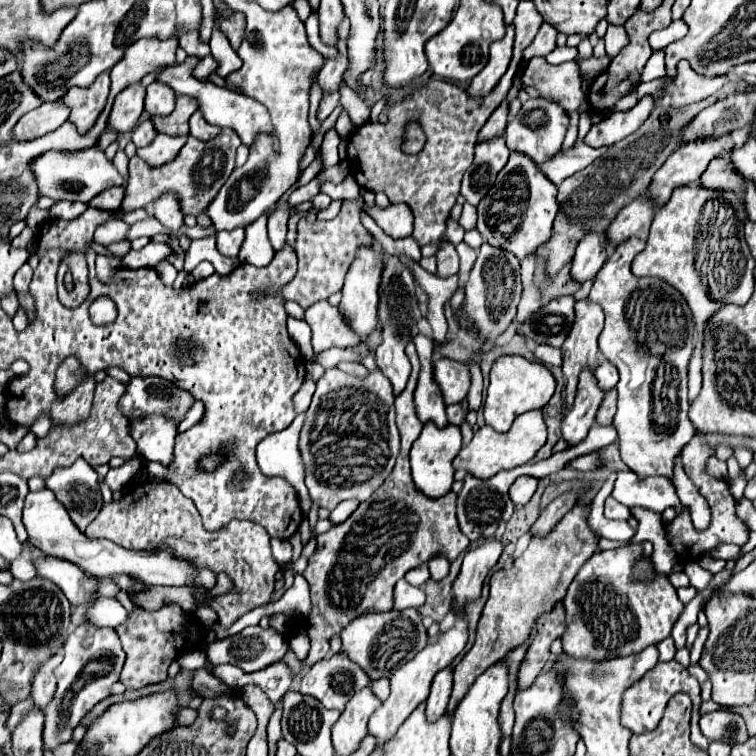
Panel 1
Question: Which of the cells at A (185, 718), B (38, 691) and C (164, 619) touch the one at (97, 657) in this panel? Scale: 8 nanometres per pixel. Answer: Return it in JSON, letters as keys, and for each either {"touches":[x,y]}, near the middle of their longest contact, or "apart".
{"A":"apart","B":{"touches":[56,679]},"C":{"touches":[122,650]}}

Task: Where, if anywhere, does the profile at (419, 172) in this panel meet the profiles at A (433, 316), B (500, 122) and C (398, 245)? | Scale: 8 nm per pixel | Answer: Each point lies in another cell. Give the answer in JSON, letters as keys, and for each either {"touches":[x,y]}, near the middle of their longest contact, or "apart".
{"A":{"touches":[445,277]},"B":{"touches":[488,118]},"C":{"touches":[416,241]}}

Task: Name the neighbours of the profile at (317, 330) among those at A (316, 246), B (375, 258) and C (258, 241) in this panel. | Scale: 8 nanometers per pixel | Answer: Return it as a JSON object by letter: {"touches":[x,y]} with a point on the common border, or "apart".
{"A":{"touches":[315,302]},"B":{"touches":[349,324]},"C":"apart"}

